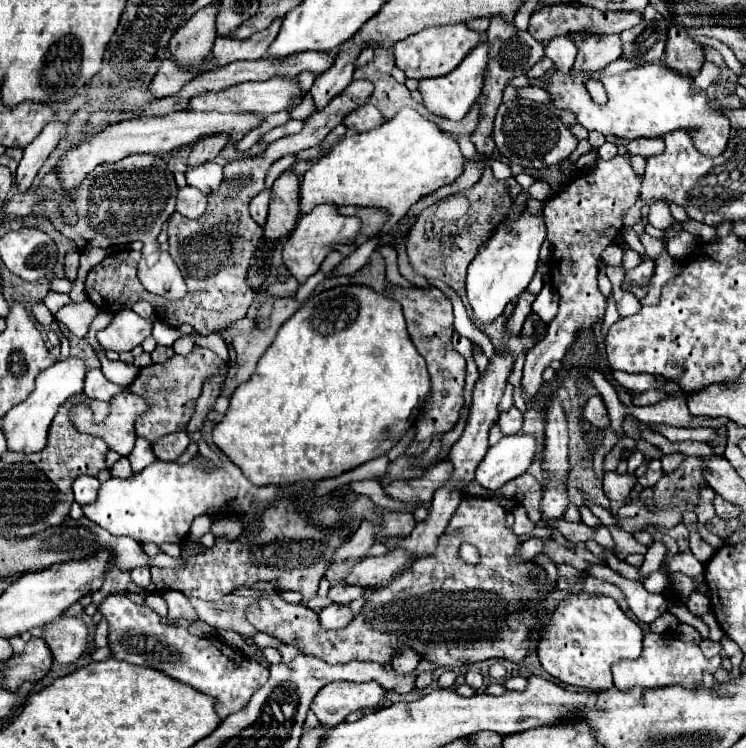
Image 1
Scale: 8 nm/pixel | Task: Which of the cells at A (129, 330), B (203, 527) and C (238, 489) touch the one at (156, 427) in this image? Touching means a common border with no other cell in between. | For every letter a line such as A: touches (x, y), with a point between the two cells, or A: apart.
A: apart
B: apart
C: apart

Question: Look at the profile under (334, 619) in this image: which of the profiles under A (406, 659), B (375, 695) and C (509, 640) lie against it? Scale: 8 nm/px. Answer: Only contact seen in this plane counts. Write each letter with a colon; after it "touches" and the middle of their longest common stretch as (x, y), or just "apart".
A: apart
B: apart
C: touches (331, 629)

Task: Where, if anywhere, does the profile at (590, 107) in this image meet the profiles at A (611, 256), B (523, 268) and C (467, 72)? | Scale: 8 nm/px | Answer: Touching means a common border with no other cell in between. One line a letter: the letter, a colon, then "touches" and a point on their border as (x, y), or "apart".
A: apart
B: apart
C: apart

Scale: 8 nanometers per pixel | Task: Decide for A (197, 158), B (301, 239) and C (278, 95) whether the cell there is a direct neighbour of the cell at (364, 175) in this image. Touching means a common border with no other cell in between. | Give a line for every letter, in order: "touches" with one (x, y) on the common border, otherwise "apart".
A: apart
B: touches (320, 204)
C: apart

